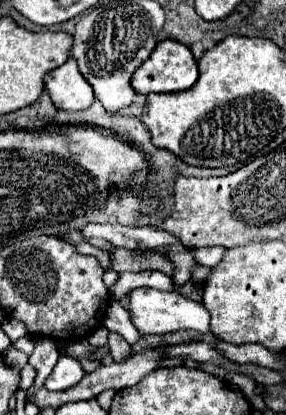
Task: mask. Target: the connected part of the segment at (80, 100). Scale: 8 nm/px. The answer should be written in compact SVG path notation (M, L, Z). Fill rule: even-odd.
M69 57L69 61L65 61L61 67L51 69L43 81L57 109L83 111L93 103L93 89L79 73L77 61L73 57Z

